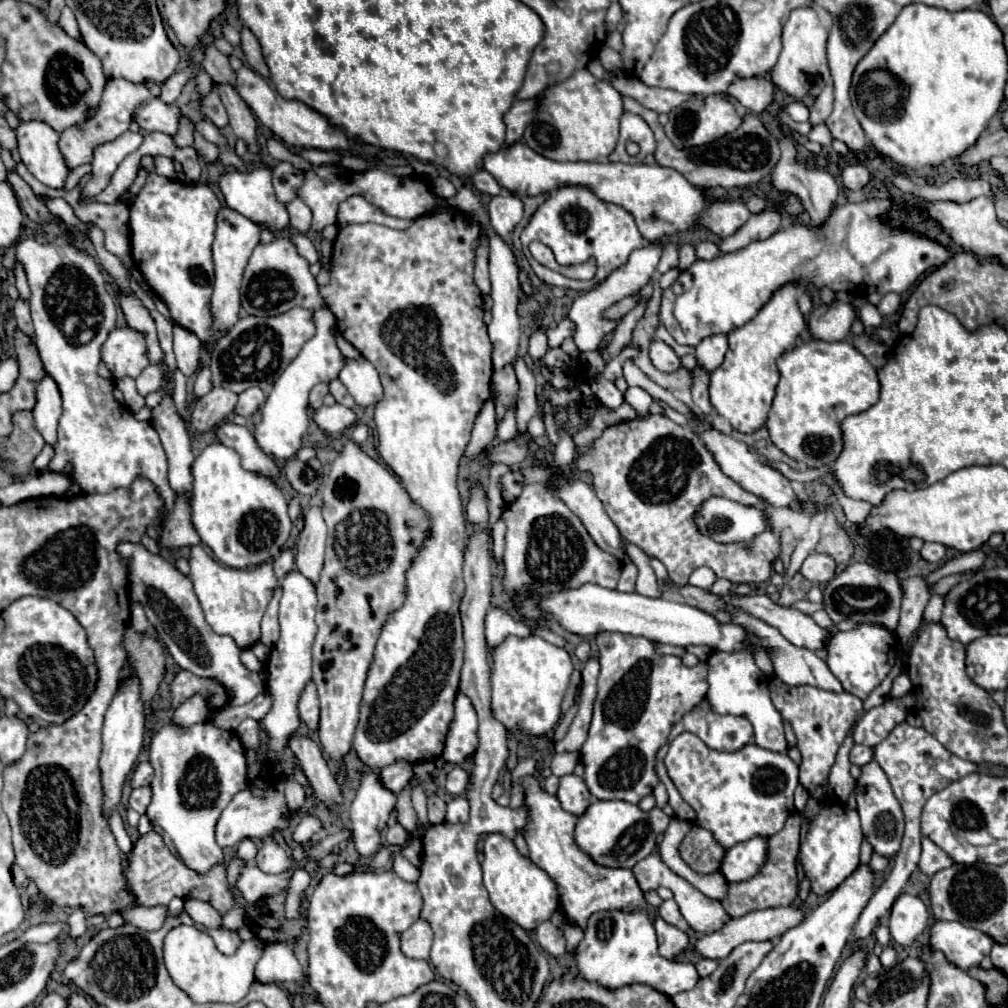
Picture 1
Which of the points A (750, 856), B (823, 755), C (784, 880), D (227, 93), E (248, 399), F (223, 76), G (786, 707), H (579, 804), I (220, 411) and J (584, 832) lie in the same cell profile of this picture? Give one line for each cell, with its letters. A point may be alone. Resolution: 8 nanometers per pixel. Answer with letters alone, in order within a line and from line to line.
A
B G
C
D
E
F
H
I
J

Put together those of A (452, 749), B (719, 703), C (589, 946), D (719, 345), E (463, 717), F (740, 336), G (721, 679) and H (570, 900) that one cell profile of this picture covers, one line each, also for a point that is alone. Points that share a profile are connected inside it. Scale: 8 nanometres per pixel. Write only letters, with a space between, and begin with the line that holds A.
A E
B G
C
D
F
H

